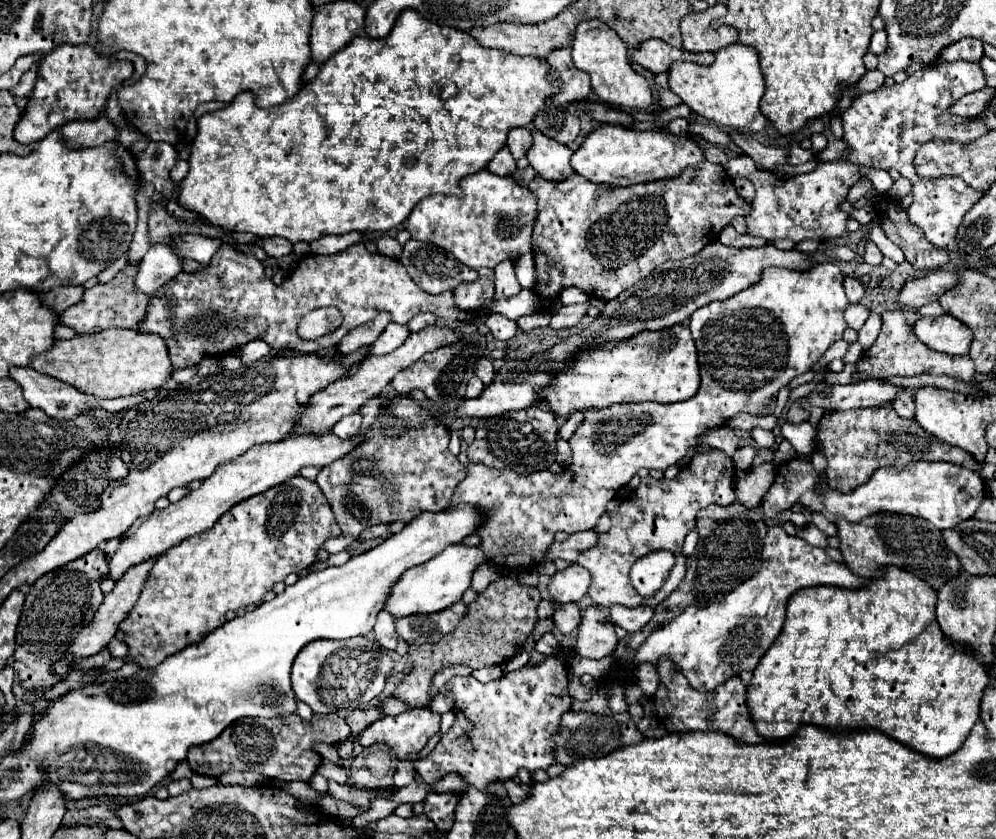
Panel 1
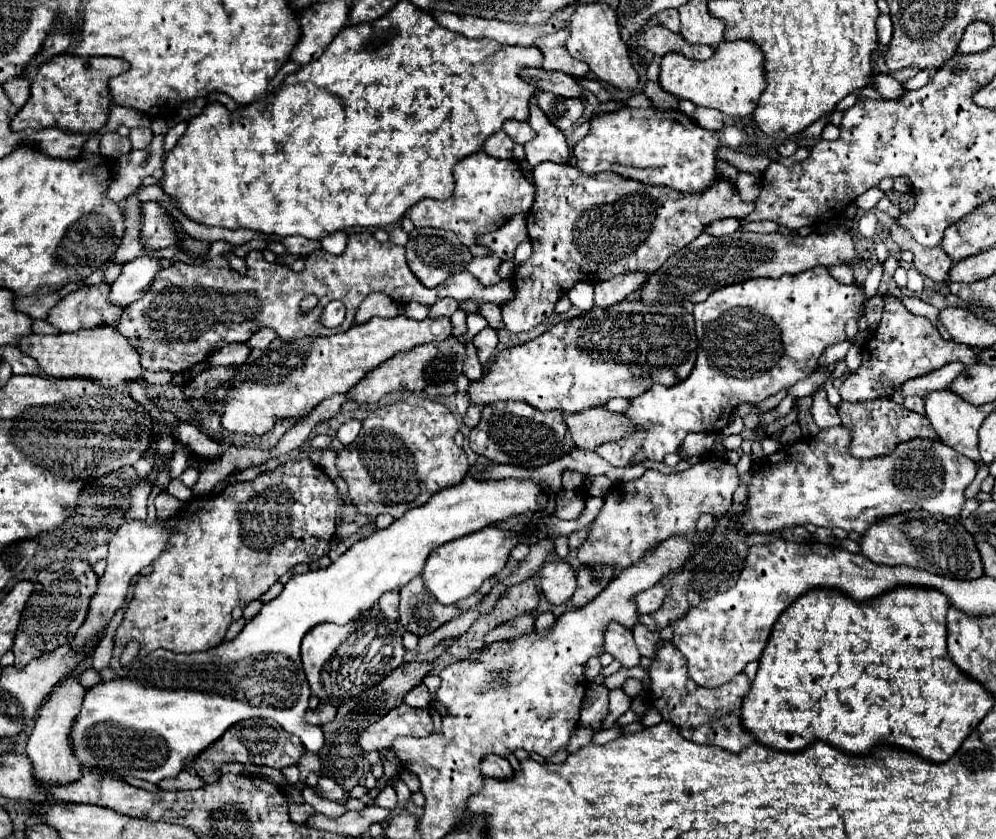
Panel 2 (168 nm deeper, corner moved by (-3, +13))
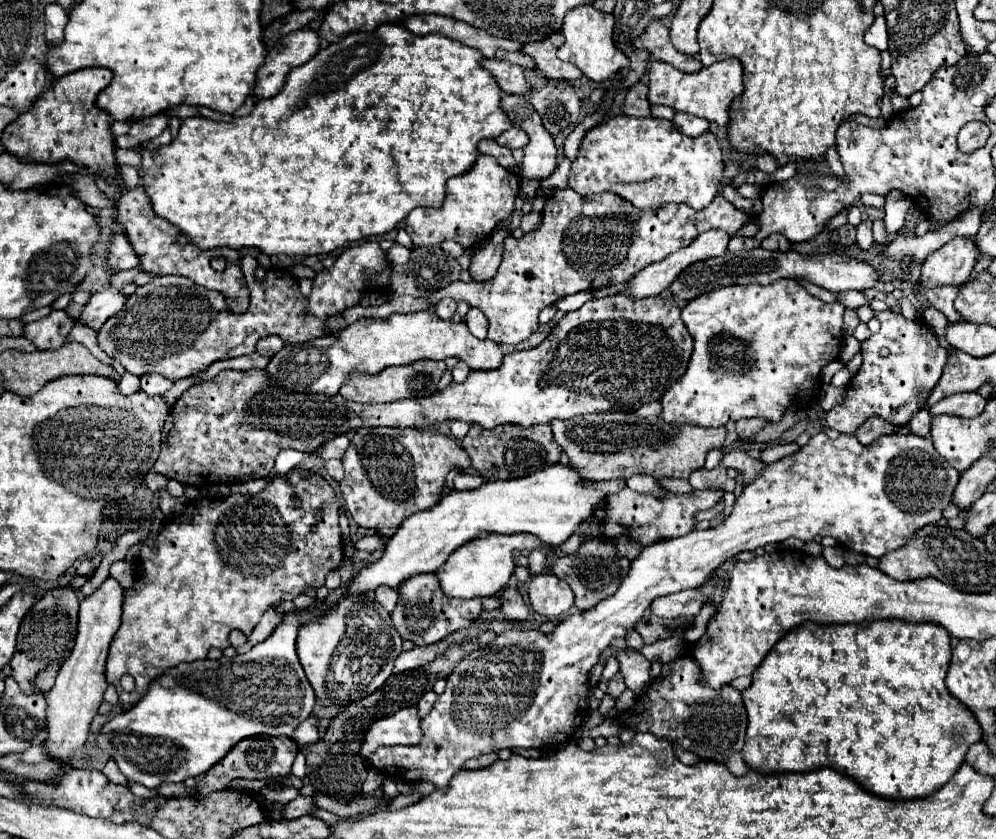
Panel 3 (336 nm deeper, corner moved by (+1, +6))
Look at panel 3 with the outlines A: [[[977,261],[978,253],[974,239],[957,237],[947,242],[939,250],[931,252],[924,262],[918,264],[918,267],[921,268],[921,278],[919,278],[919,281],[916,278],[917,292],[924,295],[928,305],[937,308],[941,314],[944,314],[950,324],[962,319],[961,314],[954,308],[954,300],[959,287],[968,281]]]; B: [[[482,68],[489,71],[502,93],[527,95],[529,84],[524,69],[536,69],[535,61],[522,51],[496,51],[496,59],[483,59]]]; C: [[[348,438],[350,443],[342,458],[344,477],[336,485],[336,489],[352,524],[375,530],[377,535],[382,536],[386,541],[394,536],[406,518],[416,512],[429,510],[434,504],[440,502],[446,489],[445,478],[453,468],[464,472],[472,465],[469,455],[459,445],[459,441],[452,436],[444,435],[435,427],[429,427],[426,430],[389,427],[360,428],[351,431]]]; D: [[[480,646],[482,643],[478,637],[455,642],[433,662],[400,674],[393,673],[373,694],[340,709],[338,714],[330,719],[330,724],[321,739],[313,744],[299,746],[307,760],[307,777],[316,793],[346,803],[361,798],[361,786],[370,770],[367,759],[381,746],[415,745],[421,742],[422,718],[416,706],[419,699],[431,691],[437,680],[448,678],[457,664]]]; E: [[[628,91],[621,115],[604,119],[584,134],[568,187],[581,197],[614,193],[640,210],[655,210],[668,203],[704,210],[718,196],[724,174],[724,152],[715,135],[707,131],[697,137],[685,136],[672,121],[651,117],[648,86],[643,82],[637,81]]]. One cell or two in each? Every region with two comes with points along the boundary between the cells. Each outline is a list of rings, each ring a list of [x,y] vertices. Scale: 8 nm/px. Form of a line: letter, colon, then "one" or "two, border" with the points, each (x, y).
A: two, border (917, 284), (919, 283), (925, 287), (941, 285), (956, 285), (958, 287)
B: two, border (496, 59), (505, 59), (519, 65), (523, 69)
C: one
D: two, border (415, 705), (407, 705), (380, 716), (366, 728), (358, 749), (358, 753), (366, 760)
E: two, border (622, 114), (635, 117), (650, 117)

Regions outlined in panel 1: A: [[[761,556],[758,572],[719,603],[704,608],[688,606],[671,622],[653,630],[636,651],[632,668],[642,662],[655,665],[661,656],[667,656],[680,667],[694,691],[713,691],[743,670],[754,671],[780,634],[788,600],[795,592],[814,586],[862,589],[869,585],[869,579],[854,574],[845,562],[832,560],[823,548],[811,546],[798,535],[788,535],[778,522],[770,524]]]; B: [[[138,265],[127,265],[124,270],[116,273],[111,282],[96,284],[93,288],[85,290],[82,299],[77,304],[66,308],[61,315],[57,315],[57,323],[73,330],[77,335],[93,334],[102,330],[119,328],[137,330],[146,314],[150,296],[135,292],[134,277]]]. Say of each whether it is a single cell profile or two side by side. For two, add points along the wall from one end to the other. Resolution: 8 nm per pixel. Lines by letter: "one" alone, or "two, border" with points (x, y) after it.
A: one
B: one

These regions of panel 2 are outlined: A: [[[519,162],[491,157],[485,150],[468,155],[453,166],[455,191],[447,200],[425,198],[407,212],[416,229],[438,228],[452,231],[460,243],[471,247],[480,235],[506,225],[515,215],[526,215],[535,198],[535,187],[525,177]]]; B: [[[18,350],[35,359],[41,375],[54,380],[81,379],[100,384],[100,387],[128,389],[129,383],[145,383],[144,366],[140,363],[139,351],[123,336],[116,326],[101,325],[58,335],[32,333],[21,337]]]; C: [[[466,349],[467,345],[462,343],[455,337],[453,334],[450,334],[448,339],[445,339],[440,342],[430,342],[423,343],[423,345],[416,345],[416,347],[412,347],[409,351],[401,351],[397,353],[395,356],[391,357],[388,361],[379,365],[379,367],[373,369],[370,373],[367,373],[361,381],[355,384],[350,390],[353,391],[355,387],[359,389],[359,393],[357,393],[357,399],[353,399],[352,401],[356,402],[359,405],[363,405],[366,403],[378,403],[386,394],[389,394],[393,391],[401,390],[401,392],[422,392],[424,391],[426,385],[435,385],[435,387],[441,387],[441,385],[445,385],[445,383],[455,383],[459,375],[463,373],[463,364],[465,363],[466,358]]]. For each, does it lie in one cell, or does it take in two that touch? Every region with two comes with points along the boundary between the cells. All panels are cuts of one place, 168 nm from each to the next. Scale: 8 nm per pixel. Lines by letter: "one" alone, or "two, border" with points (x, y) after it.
A: one
B: one
C: one

